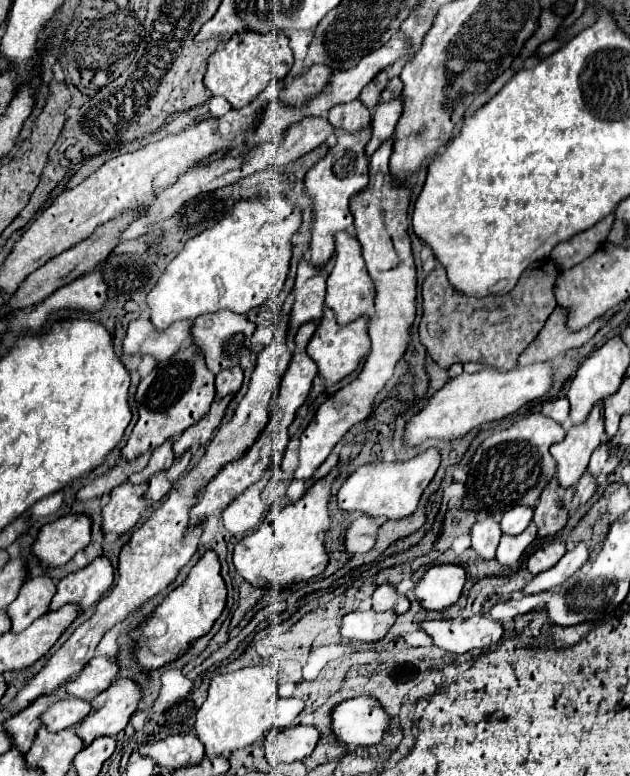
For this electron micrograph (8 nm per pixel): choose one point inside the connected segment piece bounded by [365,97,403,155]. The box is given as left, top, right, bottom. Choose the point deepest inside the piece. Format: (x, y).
(386, 115)

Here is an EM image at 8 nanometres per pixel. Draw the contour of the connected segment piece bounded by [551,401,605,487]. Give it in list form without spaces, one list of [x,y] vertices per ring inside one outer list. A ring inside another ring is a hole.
[[[603,401],[593,405],[593,411],[587,415],[585,423],[571,427],[561,443],[551,447],[551,455],[557,461],[557,479],[561,487],[571,487],[579,481],[583,471],[589,465],[591,451],[603,439]]]

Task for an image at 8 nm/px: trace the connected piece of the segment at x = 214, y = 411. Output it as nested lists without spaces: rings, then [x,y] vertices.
[[[227,395],[225,399],[213,401],[213,407],[209,409],[209,415],[205,415],[205,419],[201,419],[201,423],[189,427],[189,431],[183,431],[183,435],[175,441],[173,445],[173,453],[175,457],[179,457],[183,451],[191,449],[191,447],[199,447],[199,445],[207,445],[213,437],[213,433],[217,431],[217,427],[221,425],[225,407],[229,405],[233,395]]]

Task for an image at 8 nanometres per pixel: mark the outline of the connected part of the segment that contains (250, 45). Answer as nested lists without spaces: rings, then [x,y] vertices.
[[[241,31],[225,41],[217,51],[213,51],[207,59],[205,87],[213,95],[225,97],[235,109],[249,105],[259,91],[263,91],[271,81],[281,81],[287,77],[293,65],[293,53],[289,47],[289,39],[283,31]]]

